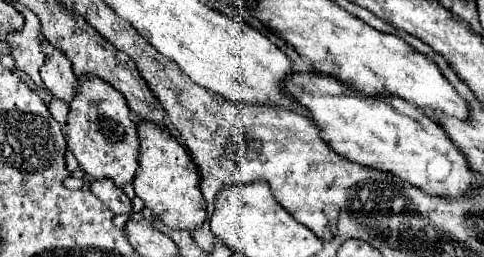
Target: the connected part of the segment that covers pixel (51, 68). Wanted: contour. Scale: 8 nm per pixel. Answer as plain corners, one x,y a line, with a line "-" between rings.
50,49
46,55
42,67
40,67
40,77
44,87
58,99
70,103
74,93
76,93
76,75
72,71
72,65
68,57
60,49

